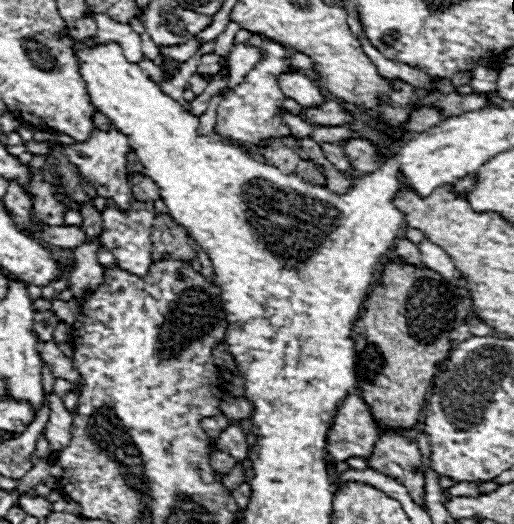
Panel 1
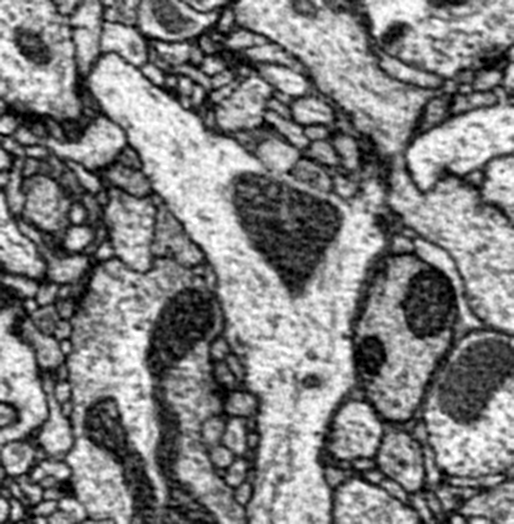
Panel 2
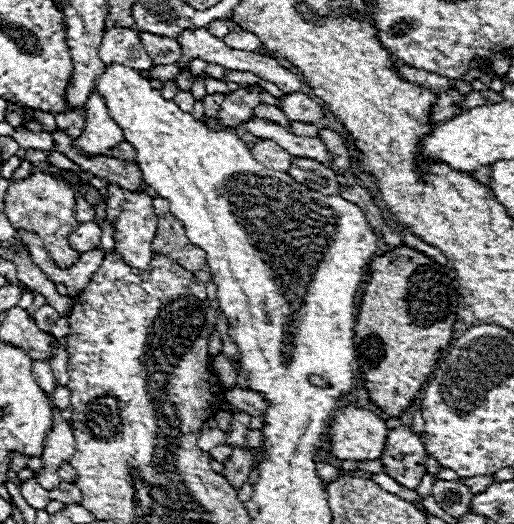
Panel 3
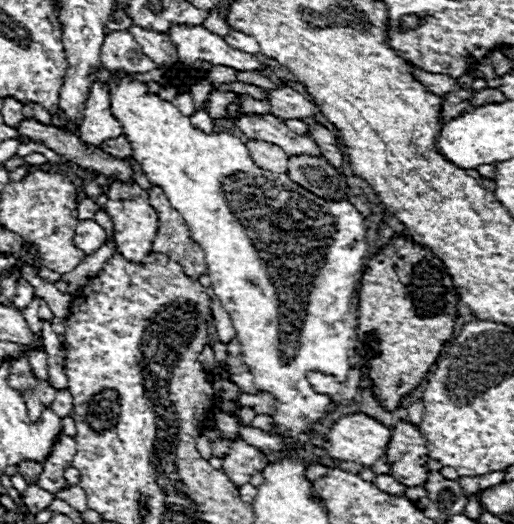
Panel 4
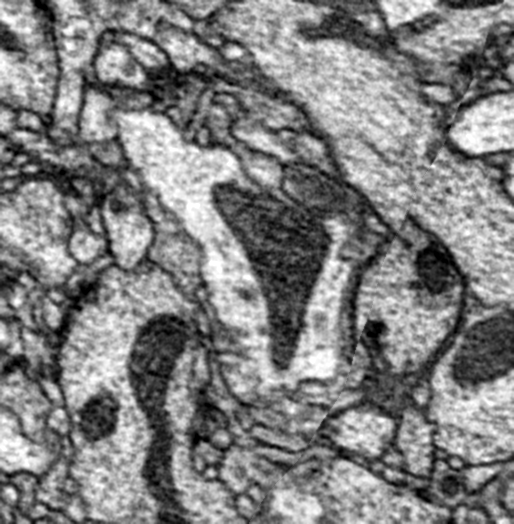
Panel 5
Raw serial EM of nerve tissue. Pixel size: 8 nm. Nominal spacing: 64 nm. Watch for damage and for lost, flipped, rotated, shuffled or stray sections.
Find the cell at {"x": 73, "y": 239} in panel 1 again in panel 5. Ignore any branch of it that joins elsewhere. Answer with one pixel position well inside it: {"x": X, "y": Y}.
{"x": 86, "y": 247}

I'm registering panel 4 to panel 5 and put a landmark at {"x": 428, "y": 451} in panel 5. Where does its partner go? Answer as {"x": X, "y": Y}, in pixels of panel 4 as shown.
{"x": 422, "y": 462}

